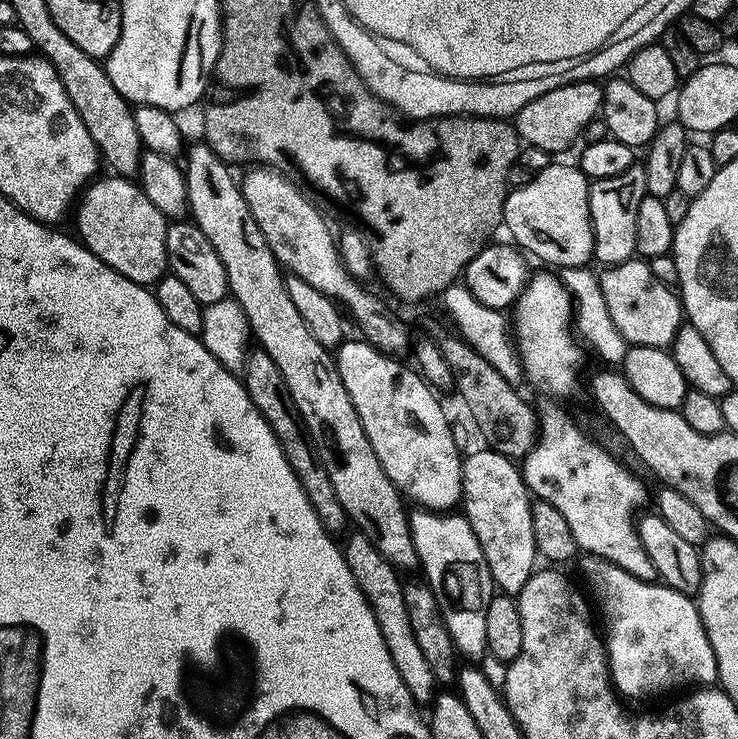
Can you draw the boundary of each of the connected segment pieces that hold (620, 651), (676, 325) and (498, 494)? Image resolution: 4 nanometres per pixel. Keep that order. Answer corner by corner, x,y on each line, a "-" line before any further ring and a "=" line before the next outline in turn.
605,560
585,561
584,576
604,615
612,682
625,701
648,700
683,684
712,686
719,681
718,662
693,597
678,594
660,582
634,578
=
634,258
625,264
607,269
599,277
607,309
617,332
625,342
634,348
671,349
676,341
678,330
686,322
686,313
681,297
672,292
656,277
651,263
=
491,450
483,451
473,451
464,461
462,512
481,543
495,587
505,596
518,598
538,568
532,513
534,497
515,459

